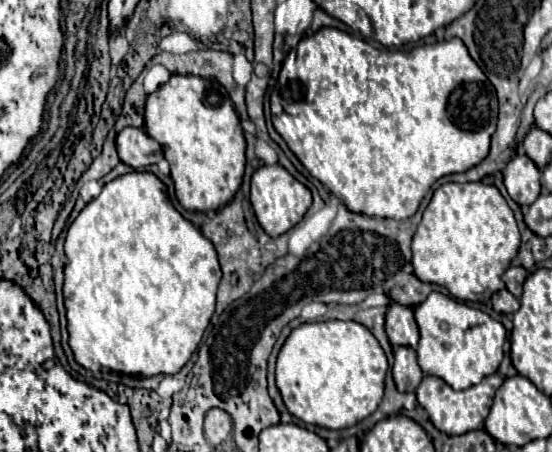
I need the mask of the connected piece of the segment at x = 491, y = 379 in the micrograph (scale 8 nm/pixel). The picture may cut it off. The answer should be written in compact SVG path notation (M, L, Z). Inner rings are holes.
M491 374L487 378L483 378L479 384L465 388L465 390L453 390L447 382L443 382L437 376L425 376L423 382L417 388L417 400L419 404L429 412L431 422L435 424L437 430L445 432L445 434L463 434L469 430L479 430L483 428L483 422L489 414L495 390L503 384L503 376L501 374Z

